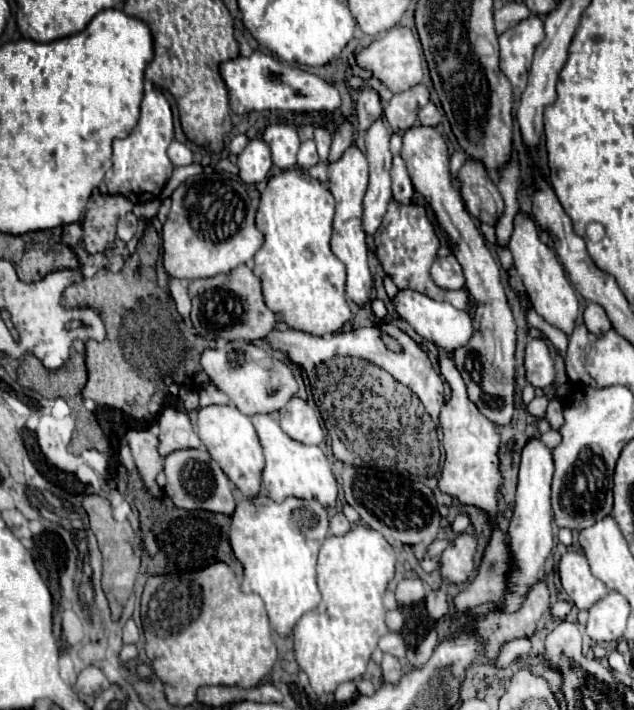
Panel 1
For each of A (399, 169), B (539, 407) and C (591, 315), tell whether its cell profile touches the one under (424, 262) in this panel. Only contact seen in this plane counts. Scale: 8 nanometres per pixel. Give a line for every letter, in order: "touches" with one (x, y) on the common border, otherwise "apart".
A: touches (401, 202)
B: apart
C: apart

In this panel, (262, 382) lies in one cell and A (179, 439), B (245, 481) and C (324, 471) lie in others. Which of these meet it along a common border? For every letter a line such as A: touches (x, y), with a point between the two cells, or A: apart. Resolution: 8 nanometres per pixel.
A: apart
B: touches (240, 410)
C: touches (264, 413)

